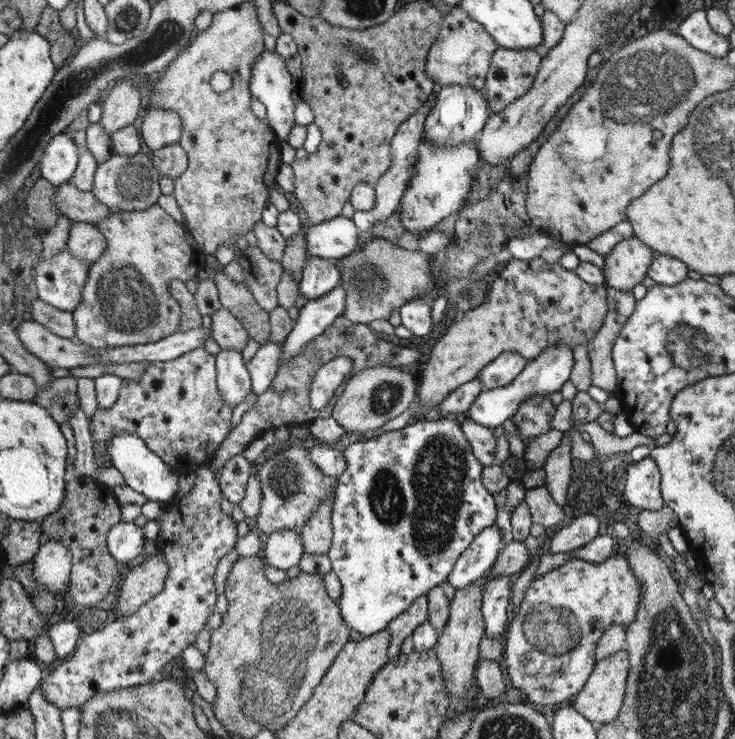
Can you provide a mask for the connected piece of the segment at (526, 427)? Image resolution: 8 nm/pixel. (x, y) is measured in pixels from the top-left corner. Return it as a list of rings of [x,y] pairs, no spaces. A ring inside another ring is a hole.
[[[537,396],[537,398],[529,398],[521,404],[517,414],[513,416],[513,422],[519,428],[521,440],[525,442],[525,438],[529,438],[529,436],[547,432],[551,416],[553,416],[553,406],[551,406],[549,398]]]

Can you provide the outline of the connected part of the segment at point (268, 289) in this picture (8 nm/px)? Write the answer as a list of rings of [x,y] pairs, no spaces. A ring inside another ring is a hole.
[[[247,246],[245,250],[239,250],[239,252],[241,256],[239,258],[235,256],[235,260],[243,268],[241,282],[247,286],[247,290],[263,310],[273,312],[279,306],[277,284],[281,282],[283,264],[263,256],[263,252],[257,246]]]

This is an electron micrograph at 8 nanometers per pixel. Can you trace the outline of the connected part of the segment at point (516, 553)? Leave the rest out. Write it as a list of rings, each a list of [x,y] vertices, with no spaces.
[[[517,540],[507,542],[501,548],[491,570],[481,580],[475,580],[473,584],[469,584],[465,588],[455,588],[453,598],[449,598],[449,620],[447,620],[447,624],[445,624],[443,632],[439,634],[439,640],[433,648],[437,652],[439,662],[441,662],[441,672],[443,672],[445,688],[449,694],[461,696],[471,686],[471,672],[477,662],[477,648],[481,648],[481,638],[485,636],[485,622],[483,622],[481,608],[483,608],[483,594],[485,594],[487,582],[521,574],[527,564],[527,558],[529,558],[529,550],[523,546],[523,542],[517,542]]]

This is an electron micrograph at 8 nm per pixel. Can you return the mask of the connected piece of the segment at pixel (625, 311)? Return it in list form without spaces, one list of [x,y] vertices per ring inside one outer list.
[[[603,286],[607,292],[607,312],[601,320],[599,332],[587,342],[587,362],[591,386],[603,392],[615,392],[615,368],[611,362],[611,344],[617,338],[617,332],[625,324],[625,320],[635,310],[635,296],[631,290],[615,290],[611,286]]]

